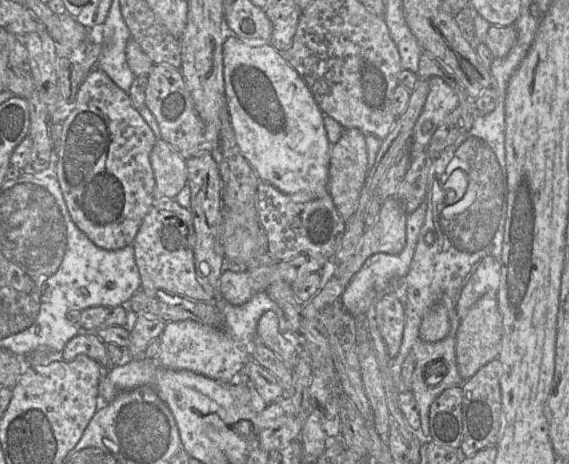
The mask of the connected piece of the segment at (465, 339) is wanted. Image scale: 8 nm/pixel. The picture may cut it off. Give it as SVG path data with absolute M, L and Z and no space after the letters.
M496 295L480 298L462 319L456 334L456 362L463 381L472 377L481 367L497 359L502 341L502 319Z

